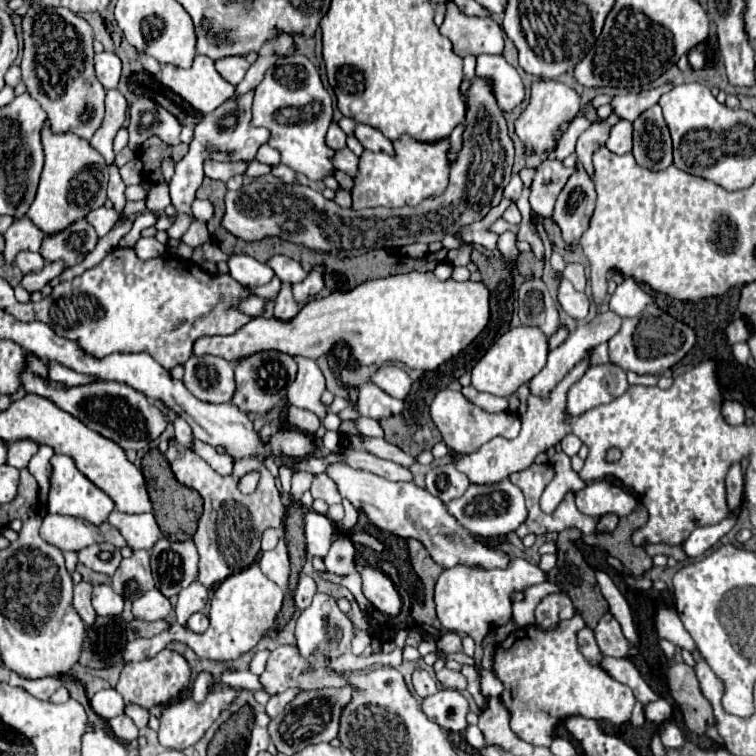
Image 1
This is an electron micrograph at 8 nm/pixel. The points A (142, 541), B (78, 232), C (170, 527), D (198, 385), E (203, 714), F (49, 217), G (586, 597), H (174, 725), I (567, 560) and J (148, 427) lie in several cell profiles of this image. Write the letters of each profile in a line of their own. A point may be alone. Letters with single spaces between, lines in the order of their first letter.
A
B
C
D
E H
F
G I
J

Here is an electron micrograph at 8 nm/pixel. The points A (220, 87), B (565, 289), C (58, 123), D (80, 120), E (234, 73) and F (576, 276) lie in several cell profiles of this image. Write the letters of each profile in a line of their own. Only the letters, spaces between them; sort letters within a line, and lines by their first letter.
A
B
C D
E
F

